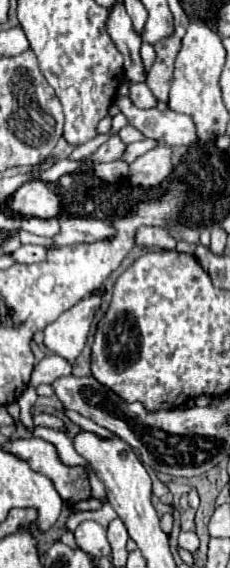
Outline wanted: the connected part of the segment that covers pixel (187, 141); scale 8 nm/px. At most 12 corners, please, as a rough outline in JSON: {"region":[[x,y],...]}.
{"region":[[117,98],[127,122],[167,146],[199,140],[193,120],[173,110],[139,110]]}

